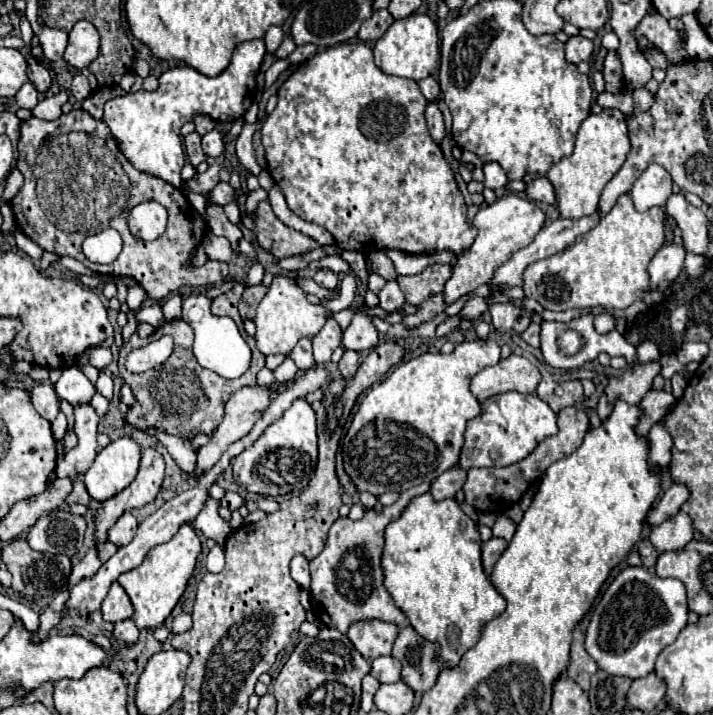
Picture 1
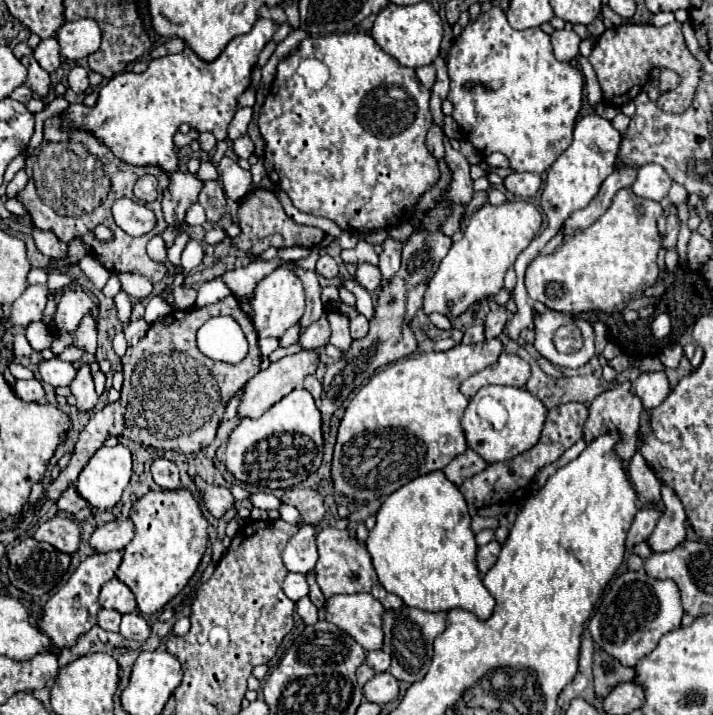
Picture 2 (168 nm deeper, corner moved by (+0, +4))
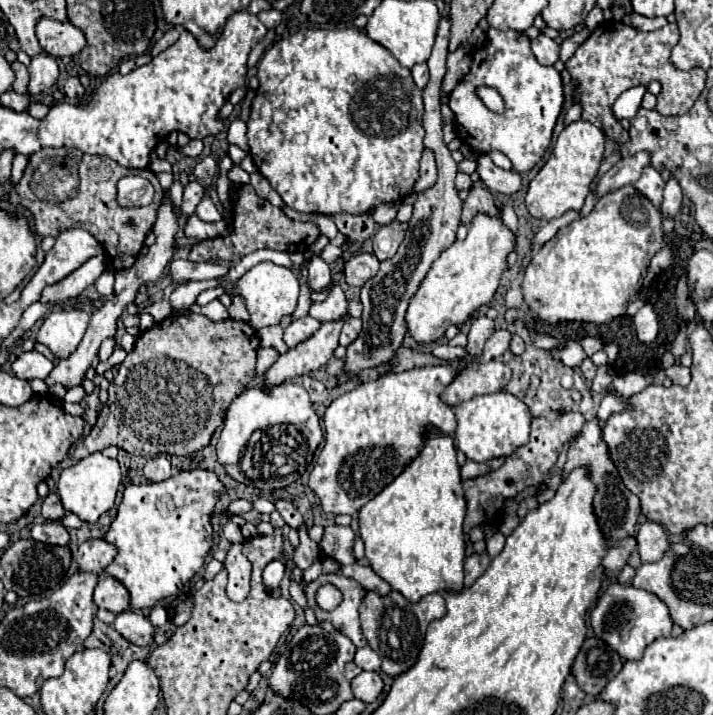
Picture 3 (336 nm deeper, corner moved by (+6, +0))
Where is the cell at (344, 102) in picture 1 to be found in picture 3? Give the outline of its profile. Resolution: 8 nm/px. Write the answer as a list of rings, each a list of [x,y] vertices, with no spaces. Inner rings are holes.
[[[306,28],[306,30],[298,30],[296,34],[276,40],[274,46],[260,58],[256,68],[258,68],[260,88],[256,90],[256,96],[254,96],[254,102],[250,108],[248,130],[246,130],[250,156],[252,156],[258,172],[270,182],[270,186],[280,194],[280,198],[286,202],[288,208],[292,208],[296,212],[306,212],[306,214],[342,214],[342,212],[364,214],[382,202],[402,202],[402,198],[412,190],[412,184],[418,178],[420,156],[424,150],[424,146],[422,146],[424,102],[422,102],[422,90],[418,90],[418,86],[414,86],[410,70],[400,66],[400,62],[382,44],[370,40],[368,34],[358,28],[342,28],[342,30],[338,30],[338,28],[334,28],[334,30]]]

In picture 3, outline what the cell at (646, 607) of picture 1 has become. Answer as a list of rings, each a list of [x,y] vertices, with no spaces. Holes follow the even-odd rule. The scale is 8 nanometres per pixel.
[[[610,584],[604,594],[598,598],[598,604],[590,612],[590,624],[594,628],[594,634],[602,638],[604,642],[610,642],[614,650],[624,660],[638,660],[644,654],[644,648],[656,640],[658,636],[670,636],[672,632],[672,620],[668,614],[668,606],[654,594],[646,590],[638,590],[630,584]]]

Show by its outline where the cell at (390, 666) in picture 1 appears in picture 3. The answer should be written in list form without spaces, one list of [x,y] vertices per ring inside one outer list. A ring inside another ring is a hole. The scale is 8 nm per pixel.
[[[370,646],[358,648],[358,650],[356,650],[356,656],[354,656],[354,662],[356,662],[362,670],[380,672],[380,656],[378,656]]]

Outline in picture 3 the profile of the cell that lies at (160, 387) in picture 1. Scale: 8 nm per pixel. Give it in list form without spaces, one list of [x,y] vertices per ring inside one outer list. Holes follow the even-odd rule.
[[[174,314],[154,328],[138,336],[134,350],[120,364],[118,374],[108,388],[108,404],[98,416],[92,432],[76,446],[74,460],[82,460],[108,446],[118,446],[134,456],[190,456],[208,446],[214,430],[224,422],[230,398],[256,380],[256,350],[260,336],[248,322],[228,318],[226,322],[212,322],[202,314]]]

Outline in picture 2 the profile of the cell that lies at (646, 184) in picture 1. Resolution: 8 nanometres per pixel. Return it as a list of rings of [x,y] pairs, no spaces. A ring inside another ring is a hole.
[[[644,164],[638,168],[636,182],[632,184],[632,192],[640,198],[662,202],[668,196],[672,186],[672,178],[660,164]]]

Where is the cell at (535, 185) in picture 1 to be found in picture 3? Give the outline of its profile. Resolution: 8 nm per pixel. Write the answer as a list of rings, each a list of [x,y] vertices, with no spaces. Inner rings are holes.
[[[480,154],[478,156],[478,166],[476,172],[480,176],[480,180],[488,186],[490,192],[502,192],[502,194],[514,194],[520,190],[520,174],[514,170],[502,170],[498,166],[494,166],[494,162],[490,160],[488,154]]]

